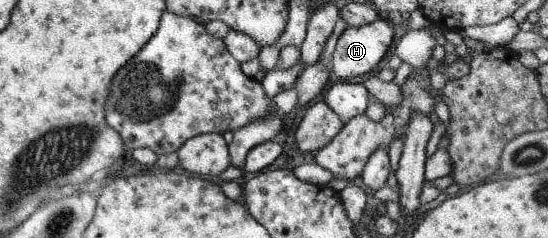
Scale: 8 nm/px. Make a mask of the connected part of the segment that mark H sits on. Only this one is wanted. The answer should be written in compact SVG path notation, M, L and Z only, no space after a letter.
M380 17L356 28L346 28L335 43L332 75L352 79L372 71L391 41L392 25Z

